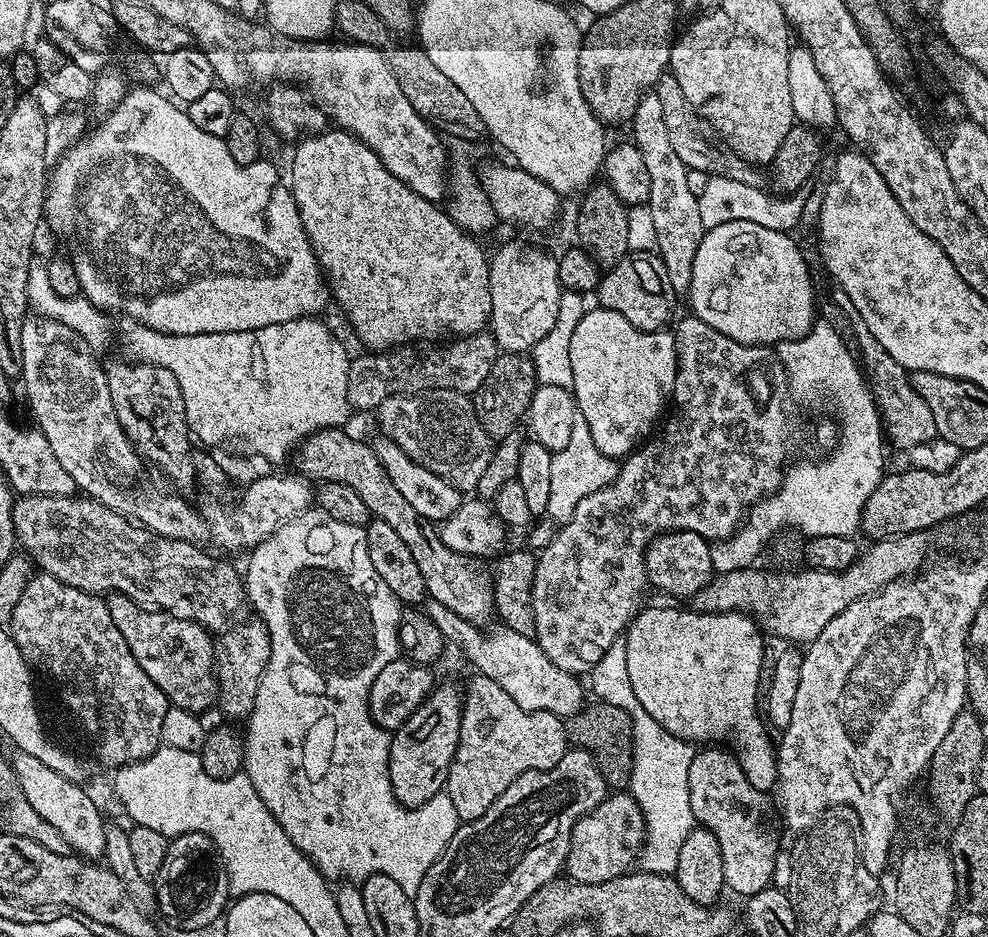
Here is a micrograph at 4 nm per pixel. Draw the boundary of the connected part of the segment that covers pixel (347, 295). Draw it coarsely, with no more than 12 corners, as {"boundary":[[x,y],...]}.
{"boundary":[[358,137],[292,197],[368,350],[485,331],[489,253]]}

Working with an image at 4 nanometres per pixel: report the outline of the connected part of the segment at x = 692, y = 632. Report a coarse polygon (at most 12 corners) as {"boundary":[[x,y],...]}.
{"boundary":[[641,607],[626,670],[646,714],[723,742],[776,787],[756,713],[766,636],[742,612]]}

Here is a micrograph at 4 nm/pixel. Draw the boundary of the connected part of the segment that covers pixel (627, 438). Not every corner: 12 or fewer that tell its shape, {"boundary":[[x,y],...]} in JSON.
{"boundary":[[589,307],[570,334],[578,416],[627,458],[676,385],[676,338]]}

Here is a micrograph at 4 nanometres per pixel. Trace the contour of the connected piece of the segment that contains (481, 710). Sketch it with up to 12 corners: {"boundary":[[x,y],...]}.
{"boundary":[[476,674],[446,785],[477,820],[524,772],[558,766],[563,719]]}

